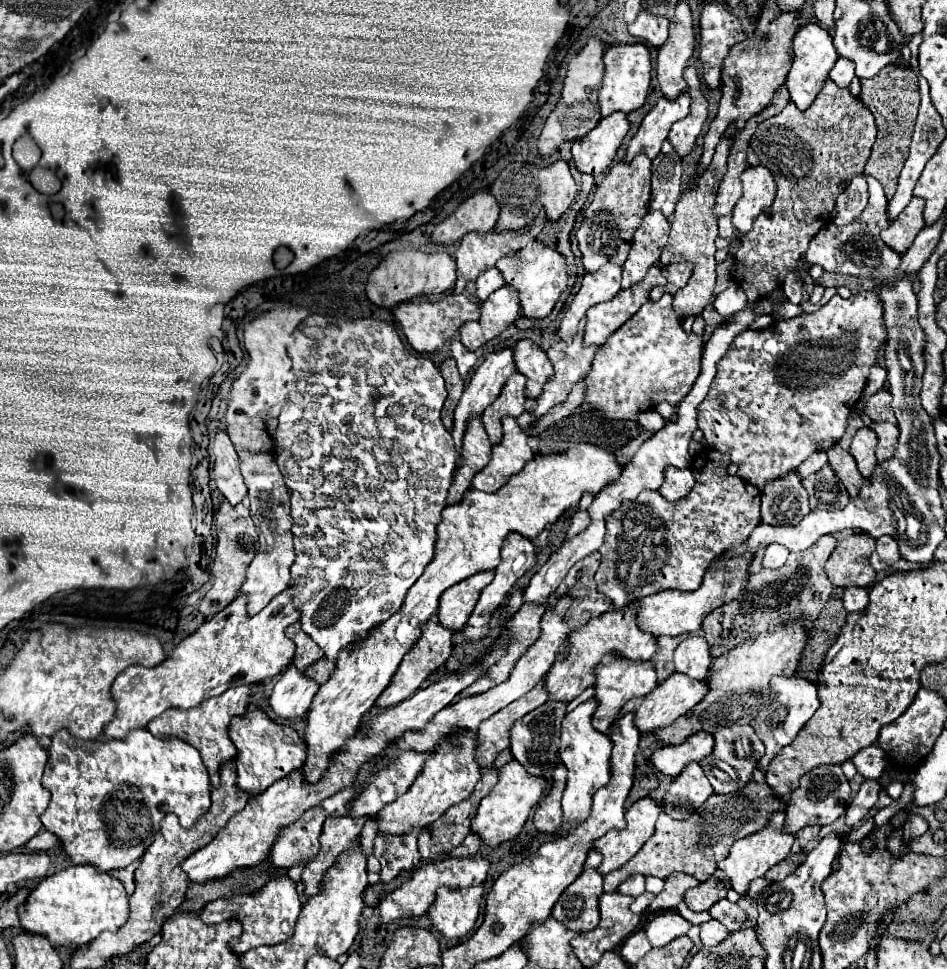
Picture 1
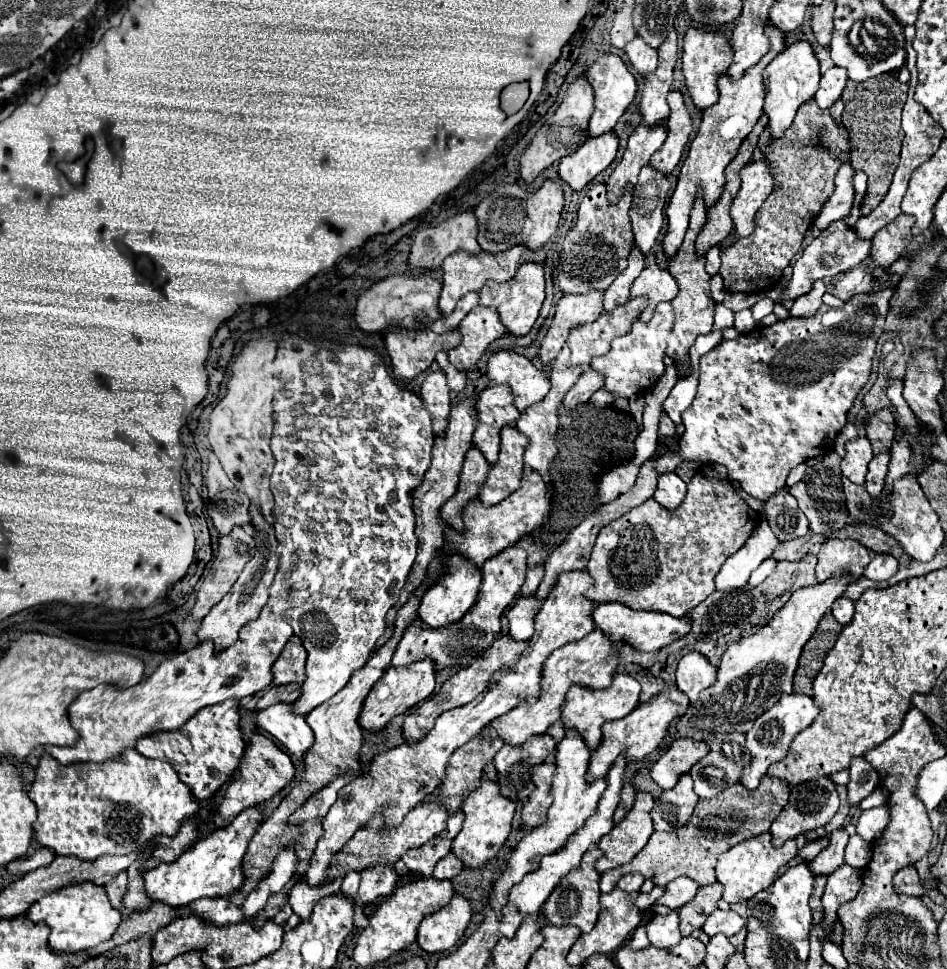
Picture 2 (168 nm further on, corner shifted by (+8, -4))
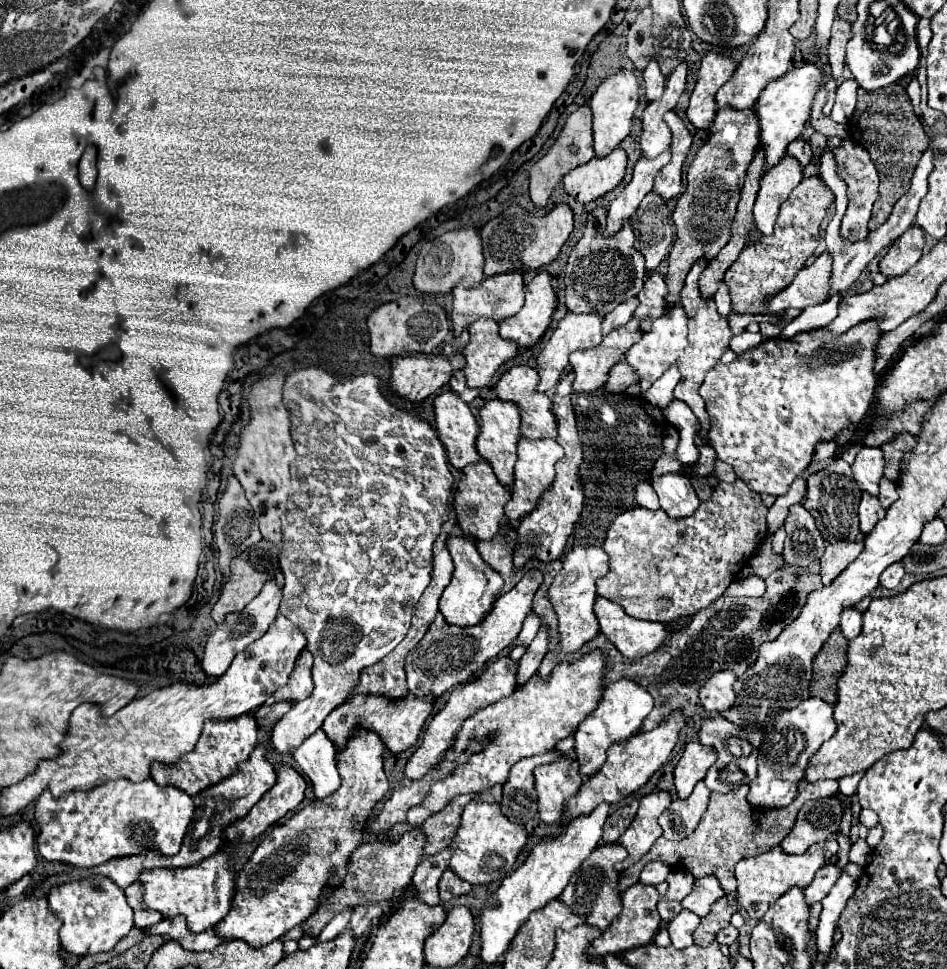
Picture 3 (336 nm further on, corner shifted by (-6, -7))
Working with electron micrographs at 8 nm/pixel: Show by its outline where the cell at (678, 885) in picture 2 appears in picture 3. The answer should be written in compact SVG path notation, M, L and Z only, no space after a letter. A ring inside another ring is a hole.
M708 875L708 877L702 877L702 879L696 881L692 893L682 899L682 905L684 905L684 909L690 909L690 911L694 911L696 915L704 917L704 915L710 913L714 901L718 901L718 899L724 897L724 895L726 895L726 893L724 893L724 889L720 887L718 879L712 877L712 875Z

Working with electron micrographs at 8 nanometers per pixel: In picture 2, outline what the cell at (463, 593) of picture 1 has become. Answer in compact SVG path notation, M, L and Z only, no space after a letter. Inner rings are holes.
M450 558L448 560L448 572L446 576L442 576L434 586L430 586L422 598L422 604L418 608L418 616L430 626L430 628L444 628L452 622L458 622L468 610L470 606L476 602L478 596L478 588L482 582L482 572L480 568L476 568L474 564L470 564L464 558Z

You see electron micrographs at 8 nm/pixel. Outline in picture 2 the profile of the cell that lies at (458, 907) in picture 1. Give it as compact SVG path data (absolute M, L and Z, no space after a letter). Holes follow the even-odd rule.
M456 894L448 906L434 914L426 914L418 928L418 944L426 952L444 952L452 948L470 922L470 904L462 894Z

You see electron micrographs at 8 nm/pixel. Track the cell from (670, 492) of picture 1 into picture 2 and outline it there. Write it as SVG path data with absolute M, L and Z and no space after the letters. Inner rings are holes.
M664 472L658 476L658 486L654 492L654 500L664 508L676 508L686 494L686 482L676 472Z

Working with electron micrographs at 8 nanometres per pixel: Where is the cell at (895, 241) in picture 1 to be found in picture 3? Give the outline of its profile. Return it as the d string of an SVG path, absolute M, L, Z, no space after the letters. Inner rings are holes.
M910 227L904 235L900 235L888 249L888 253L880 259L880 273L886 279L904 275L914 263L918 263L924 247L924 233L920 227Z

